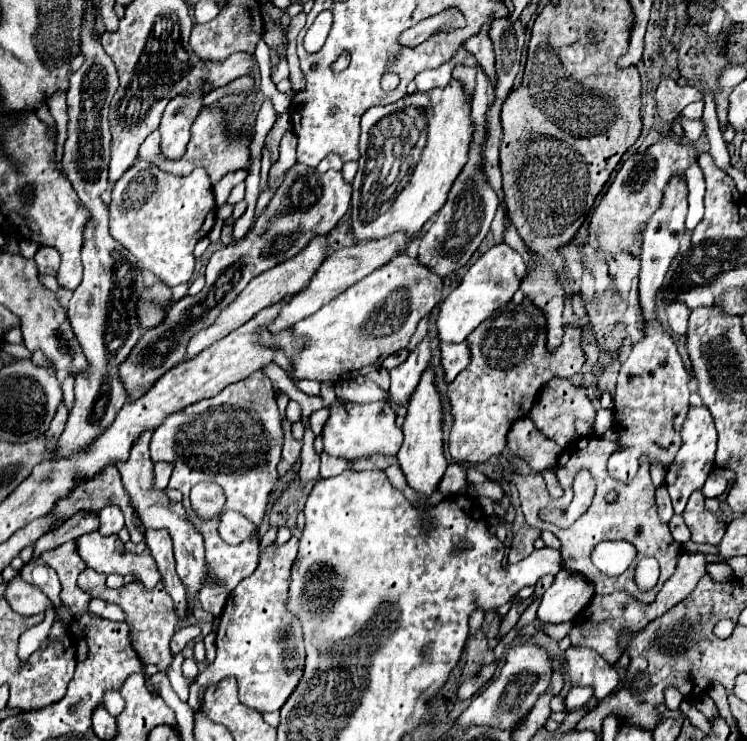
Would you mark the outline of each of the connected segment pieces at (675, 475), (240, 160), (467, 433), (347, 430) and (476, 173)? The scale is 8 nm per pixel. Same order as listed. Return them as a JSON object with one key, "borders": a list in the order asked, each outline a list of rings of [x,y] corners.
{"borders":[[[[706,406],[690,408],[688,418],[682,426],[682,448],[676,456],[676,462],[670,466],[670,470],[666,474],[666,488],[670,492],[676,516],[680,516],[684,512],[690,494],[704,486],[708,472],[714,468],[714,452],[716,452],[716,428],[714,428],[714,420],[712,420],[708,408]]],[[[206,106],[196,122],[192,124],[192,138],[188,142],[188,148],[184,152],[184,156],[176,162],[171,162],[168,158],[164,158],[164,154],[160,154],[160,146],[158,146],[158,130],[154,130],[146,140],[144,144],[140,146],[140,158],[148,160],[148,162],[154,162],[158,168],[165,172],[172,174],[178,174],[178,176],[186,176],[190,174],[194,168],[204,168],[210,176],[210,182],[212,184],[218,184],[220,178],[228,172],[234,172],[234,170],[240,170],[240,168],[248,168],[250,164],[250,150],[248,150],[248,140],[246,136],[240,136],[240,138],[230,138],[226,134],[226,128],[222,124],[222,112],[224,108],[222,106]]],[[[508,302],[492,318],[482,322],[468,336],[472,360],[448,386],[454,426],[450,432],[450,456],[456,462],[484,462],[502,452],[506,434],[514,420],[528,416],[540,388],[554,376],[574,376],[584,364],[580,330],[564,328],[562,344],[554,354],[546,350],[546,322],[532,304],[514,306]]],[[[343,402],[332,408],[328,422],[324,426],[324,450],[330,456],[344,456],[348,460],[358,460],[372,454],[396,456],[402,446],[402,430],[394,424],[396,414],[387,402],[356,404]]],[[[468,162],[462,168],[460,176],[456,178],[448,194],[448,200],[440,210],[438,220],[432,224],[432,228],[422,238],[418,260],[440,276],[448,276],[450,272],[462,268],[470,260],[470,256],[478,250],[482,240],[486,238],[492,218],[496,214],[496,208],[498,208],[496,192],[486,184],[484,174],[480,182],[480,170],[476,168],[476,164]]]]}

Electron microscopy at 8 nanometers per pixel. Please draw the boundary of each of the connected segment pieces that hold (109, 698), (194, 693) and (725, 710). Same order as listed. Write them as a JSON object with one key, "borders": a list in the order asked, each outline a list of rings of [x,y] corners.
{"borders":[[[[106,690],[104,692],[104,706],[110,710],[112,716],[118,716],[124,710],[124,700],[118,690]]],[[[191,685],[189,690],[189,699],[187,703],[194,712],[198,711],[202,705],[205,692],[204,688],[199,685]]],[[[714,686],[712,690],[708,690],[708,696],[716,702],[716,706],[718,706],[718,710],[720,710],[720,716],[722,718],[726,718],[728,714],[730,714],[730,708],[728,708],[728,700],[726,700],[726,696],[728,696],[728,692],[722,688],[722,686]]]]}

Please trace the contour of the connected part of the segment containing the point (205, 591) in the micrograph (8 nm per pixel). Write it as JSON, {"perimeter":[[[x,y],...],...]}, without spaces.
{"perimeter":[[[204,586],[200,590],[200,604],[204,610],[212,612],[214,616],[220,616],[224,604],[226,604],[226,598],[228,598],[228,590],[224,588],[210,588],[210,586]]]}

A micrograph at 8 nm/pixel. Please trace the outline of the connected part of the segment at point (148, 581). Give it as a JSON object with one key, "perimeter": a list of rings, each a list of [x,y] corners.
{"perimeter":[[[98,530],[88,532],[74,540],[80,558],[88,568],[100,574],[138,574],[140,582],[152,590],[160,580],[160,572],[150,554],[128,556],[124,554],[124,544],[118,534],[102,536]]]}

